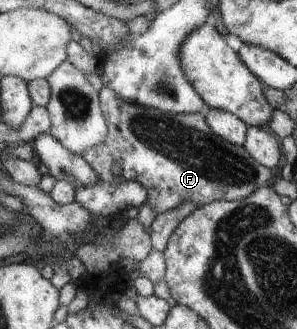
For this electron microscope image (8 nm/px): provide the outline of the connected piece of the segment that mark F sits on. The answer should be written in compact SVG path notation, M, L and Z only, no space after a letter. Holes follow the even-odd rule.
M103 85L98 92L100 108L107 126L109 136L97 148L89 148L83 152L82 158L95 170L99 179L107 184L120 184L133 181L147 188L148 203L153 206L155 216L179 207L184 201L192 201L198 206L215 201L235 201L247 198L263 186L271 186L273 169L261 166L245 151L243 146L235 146L215 136L205 120L204 112L195 114L167 114L153 108L137 106L131 102L123 102L111 88ZM119 162L121 172L113 174L113 166Z

